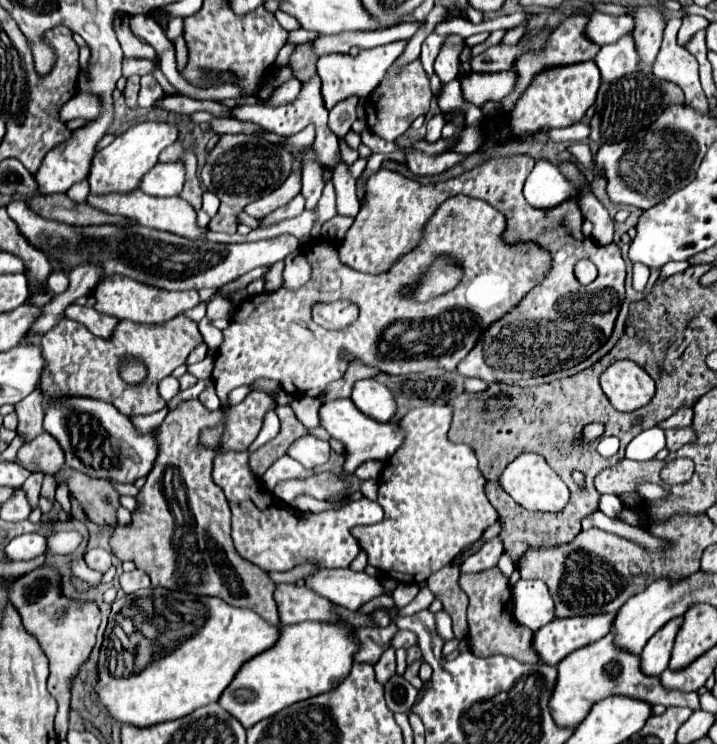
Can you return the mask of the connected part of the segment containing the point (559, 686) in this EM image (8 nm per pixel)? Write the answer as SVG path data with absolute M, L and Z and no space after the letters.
M606 634L594 644L588 644L564 658L558 666L556 686L552 690L548 708L554 722L562 728L576 728L590 712L590 708L608 696L630 696L648 704L662 706L688 706L690 710L700 710L698 692L668 692L660 688L660 680L654 676L644 676L640 672L640 658L628 652L620 652L612 644L612 634Z

